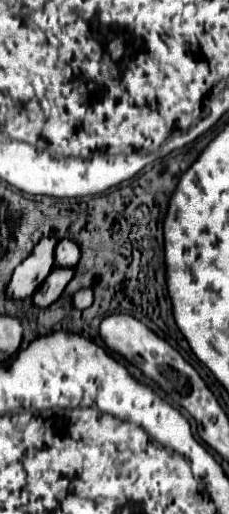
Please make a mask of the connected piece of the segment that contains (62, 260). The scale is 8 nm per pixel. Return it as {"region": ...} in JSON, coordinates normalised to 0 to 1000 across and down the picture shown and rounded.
{"region":[[[258,469],[240,481],[240,519],[328,519],[345,508],[345,484],[328,469]]]}

